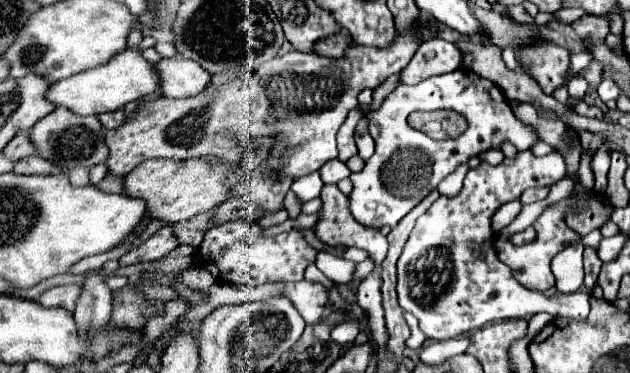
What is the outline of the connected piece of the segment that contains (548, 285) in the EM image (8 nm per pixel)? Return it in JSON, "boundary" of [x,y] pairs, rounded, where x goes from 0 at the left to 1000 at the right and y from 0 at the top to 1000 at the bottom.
{"boundary":[[[906,525],[900,536],[890,536],[890,547],[875,547],[862,563],[862,574],[849,590],[849,617],[852,617],[852,633],[846,649],[837,649],[837,654],[827,654],[827,660],[814,660],[808,643],[789,643],[786,649],[786,665],[789,665],[789,686],[798,708],[805,708],[817,745],[833,767],[833,772],[846,772],[846,777],[856,777],[856,783],[871,783],[878,777],[881,767],[881,740],[871,718],[875,697],[906,649],[916,649],[922,633],[916,622],[910,622],[897,584],[900,584],[900,563],[913,563],[919,547],[919,525]]]}

